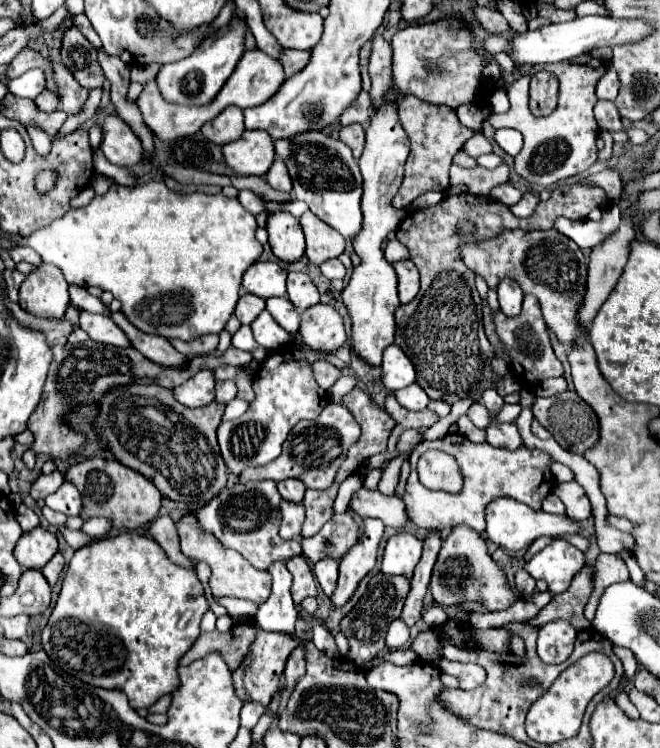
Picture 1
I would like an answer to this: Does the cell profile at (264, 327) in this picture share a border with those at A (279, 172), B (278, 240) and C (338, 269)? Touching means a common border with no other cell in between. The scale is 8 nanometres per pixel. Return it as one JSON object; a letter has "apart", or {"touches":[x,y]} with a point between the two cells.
{"A":"apart","B":"apart","C":"apart"}

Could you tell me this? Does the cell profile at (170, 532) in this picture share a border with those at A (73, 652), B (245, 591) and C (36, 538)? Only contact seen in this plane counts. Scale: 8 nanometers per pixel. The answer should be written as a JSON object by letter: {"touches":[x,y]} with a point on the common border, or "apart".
{"A":{"touches":[168,557]},"B":{"touches":[179,545]},"C":"apart"}

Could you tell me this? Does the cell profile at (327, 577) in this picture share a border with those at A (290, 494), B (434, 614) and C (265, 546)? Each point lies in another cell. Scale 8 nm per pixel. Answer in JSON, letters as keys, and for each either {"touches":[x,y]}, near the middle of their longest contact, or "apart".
{"A":"apart","B":"apart","C":"apart"}

